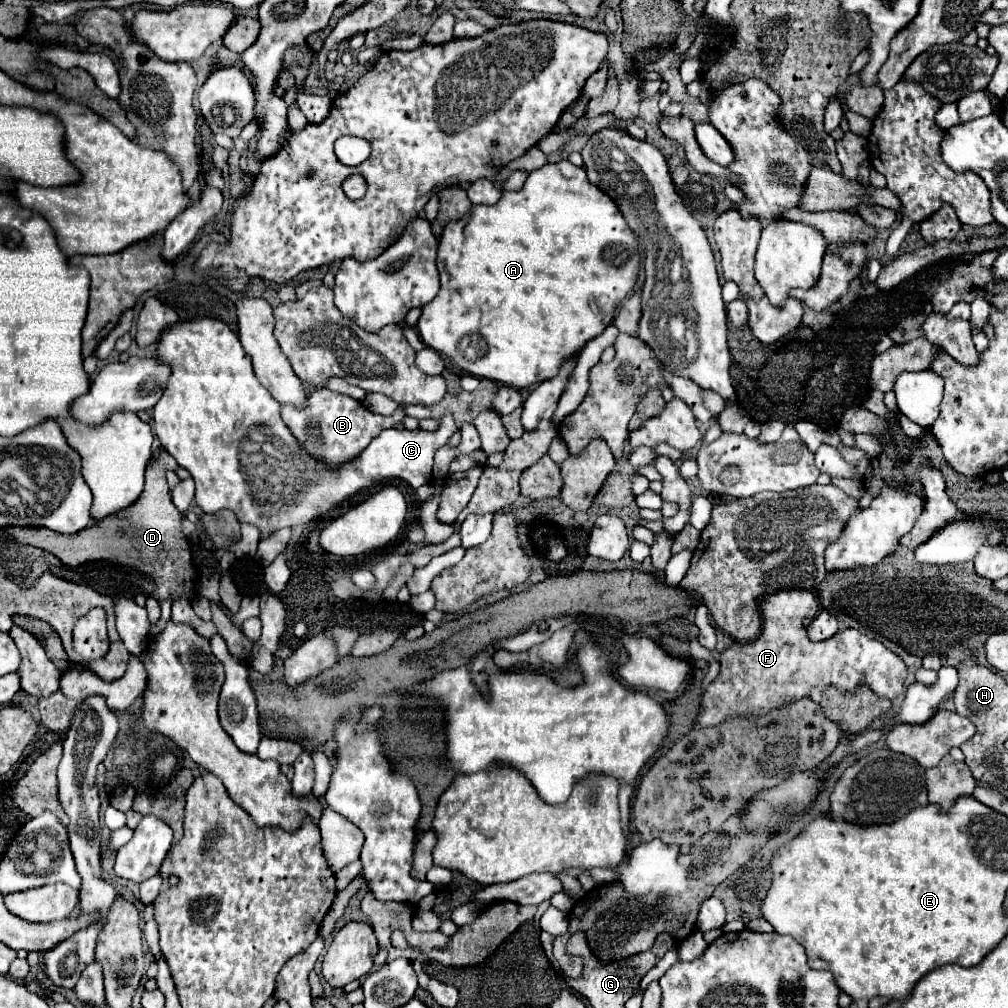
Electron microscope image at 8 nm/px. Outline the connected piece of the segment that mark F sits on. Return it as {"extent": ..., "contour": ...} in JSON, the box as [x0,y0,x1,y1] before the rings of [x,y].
{"extent":[696,590,906,726],"contour":[[[782,590],[776,594],[768,594],[758,604],[762,614],[762,632],[756,640],[750,642],[732,642],[720,654],[720,674],[714,682],[710,682],[704,698],[702,710],[698,716],[696,726],[716,726],[724,718],[746,716],[746,714],[760,714],[762,710],[772,710],[788,700],[808,696],[808,690],[814,686],[822,690],[826,684],[834,684],[840,690],[854,690],[860,682],[866,682],[878,696],[896,698],[904,690],[906,682],[906,664],[900,656],[888,650],[882,642],[868,638],[866,634],[858,632],[856,628],[846,628],[844,632],[836,632],[830,640],[812,642],[806,636],[806,618],[813,618],[818,614],[820,604],[812,592],[808,590]]]}

